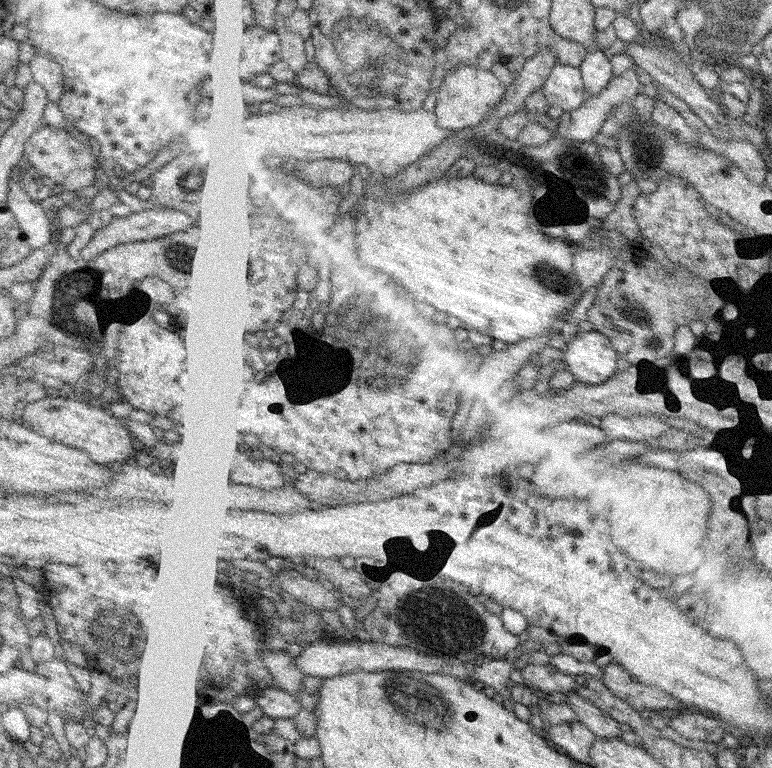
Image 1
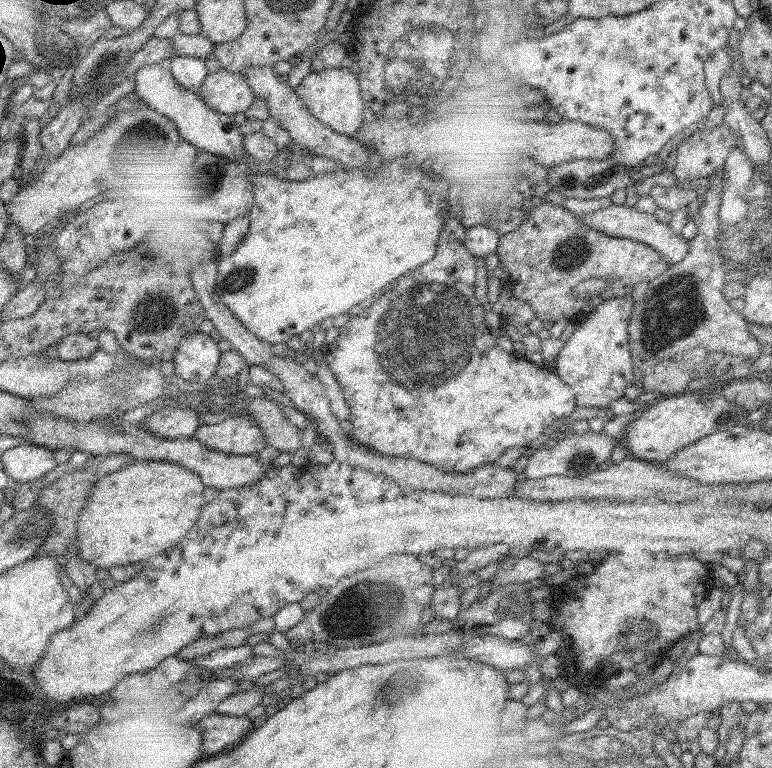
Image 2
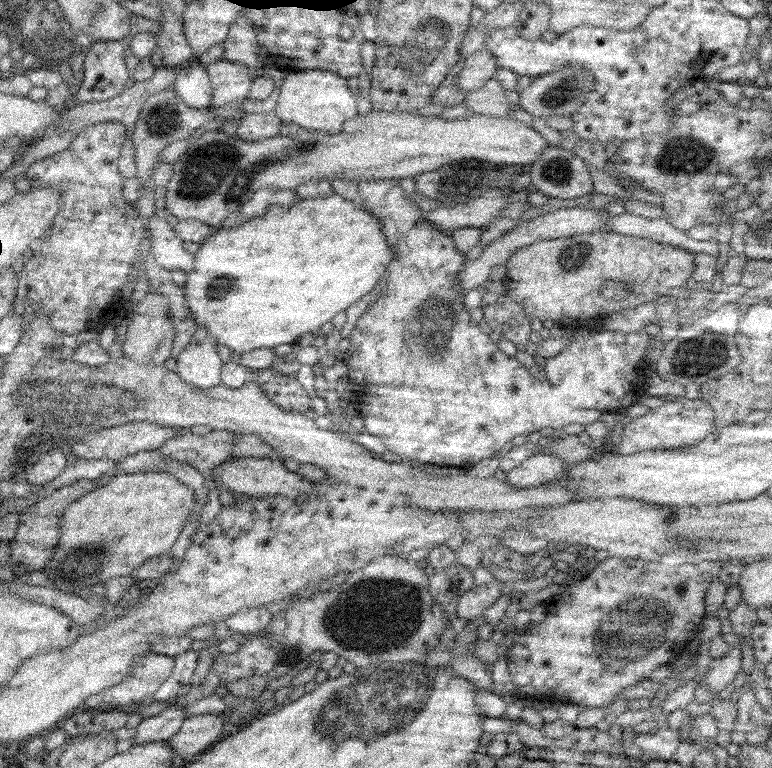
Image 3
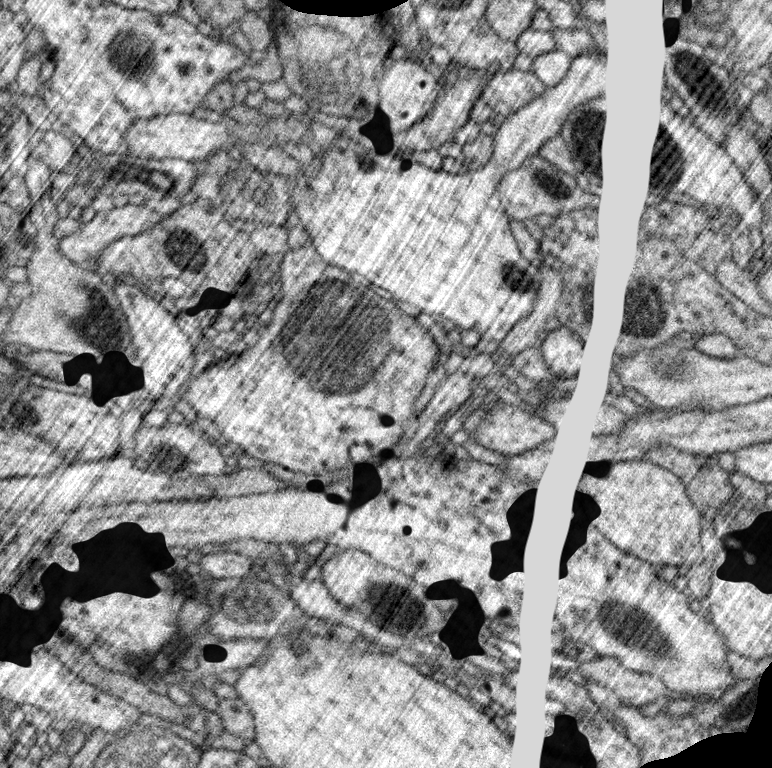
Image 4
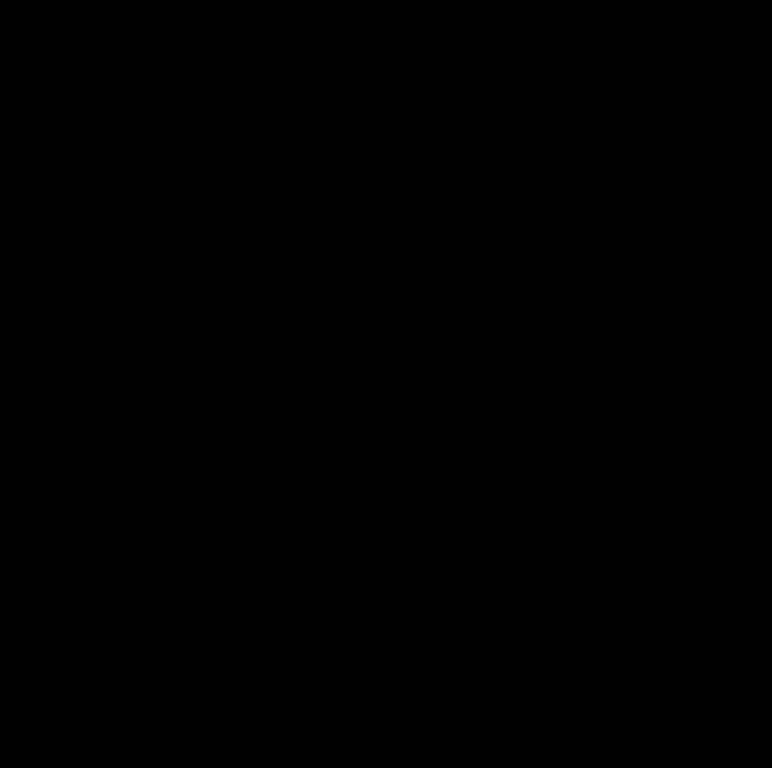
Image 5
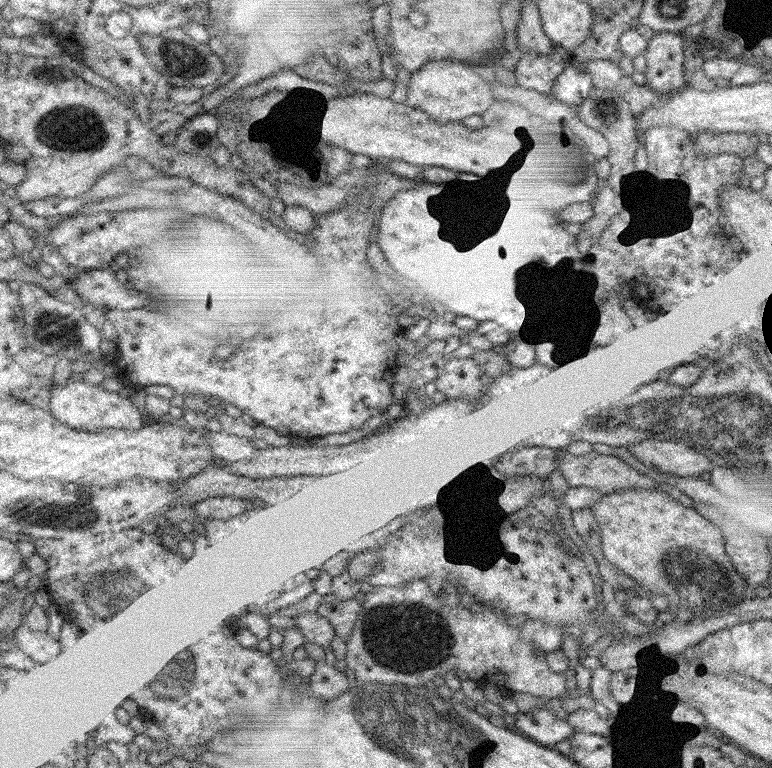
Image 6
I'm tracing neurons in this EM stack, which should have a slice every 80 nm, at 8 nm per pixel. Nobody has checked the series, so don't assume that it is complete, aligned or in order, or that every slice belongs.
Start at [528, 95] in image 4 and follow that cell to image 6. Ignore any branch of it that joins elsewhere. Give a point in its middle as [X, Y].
[537, 73]

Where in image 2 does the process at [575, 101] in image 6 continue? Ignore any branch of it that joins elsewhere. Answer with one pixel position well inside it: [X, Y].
[190, 72]

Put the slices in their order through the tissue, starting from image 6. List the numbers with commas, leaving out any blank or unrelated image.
6, 3, 1, 2, 4

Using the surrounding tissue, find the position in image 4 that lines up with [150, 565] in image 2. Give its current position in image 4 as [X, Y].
[634, 567]

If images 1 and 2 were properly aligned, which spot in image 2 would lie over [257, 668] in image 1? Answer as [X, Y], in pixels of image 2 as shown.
[553, 658]

